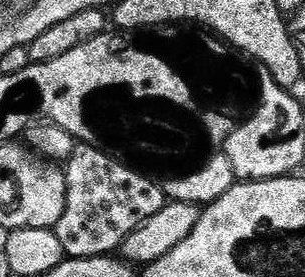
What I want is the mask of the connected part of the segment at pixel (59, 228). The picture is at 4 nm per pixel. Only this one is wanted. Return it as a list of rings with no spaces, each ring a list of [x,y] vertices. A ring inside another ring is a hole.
[[[78,145],[63,169],[67,196],[63,216],[59,216],[55,229],[59,244],[63,244],[63,252],[70,258],[103,256],[120,251],[135,228],[167,205],[165,195],[158,193],[155,186],[109,162],[94,148]]]

